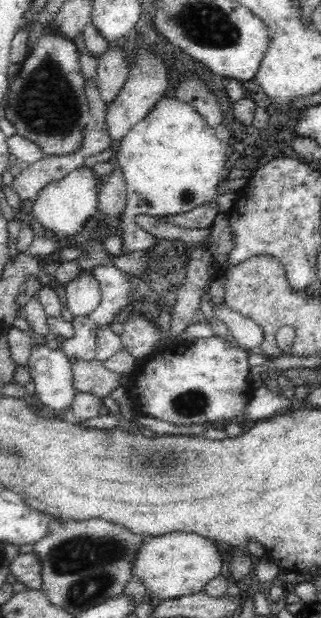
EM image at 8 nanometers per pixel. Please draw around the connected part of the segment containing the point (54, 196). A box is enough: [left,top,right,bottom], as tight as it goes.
[32,165,99,238]

